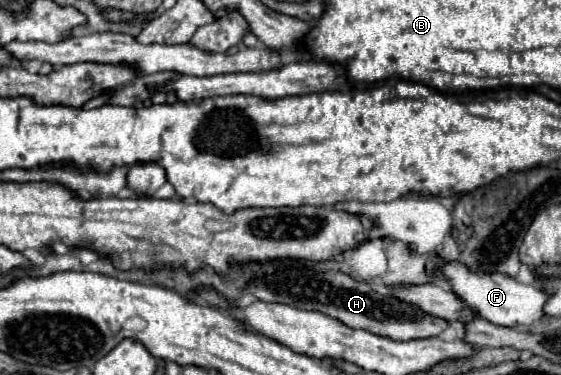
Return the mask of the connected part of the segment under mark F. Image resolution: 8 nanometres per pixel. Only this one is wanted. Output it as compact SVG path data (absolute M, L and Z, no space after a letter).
M447 264L441 268L447 280L453 284L459 298L477 310L477 314L493 324L501 326L521 326L529 328L531 324L541 322L545 316L545 294L541 294L541 286L537 284L521 284L515 278L505 274L473 274L463 264Z

